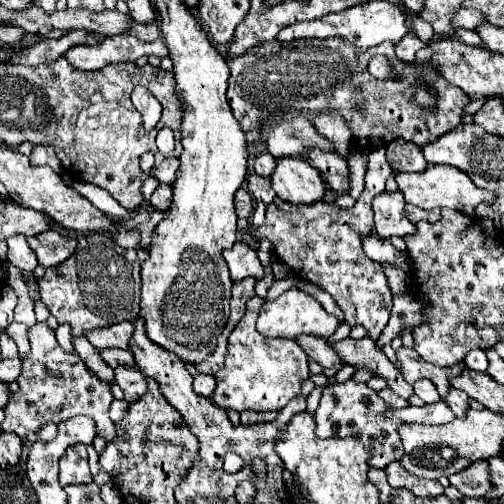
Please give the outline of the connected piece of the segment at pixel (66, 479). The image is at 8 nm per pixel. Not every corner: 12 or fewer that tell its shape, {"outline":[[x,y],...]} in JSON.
{"outline":[[73,444],[59,460],[63,486],[93,482],[87,446]]}

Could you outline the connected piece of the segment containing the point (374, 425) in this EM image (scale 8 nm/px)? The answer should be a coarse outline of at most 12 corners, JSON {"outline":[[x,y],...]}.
{"outline":[[365,382],[325,386],[317,436],[361,436],[371,468],[405,456],[401,420]]}

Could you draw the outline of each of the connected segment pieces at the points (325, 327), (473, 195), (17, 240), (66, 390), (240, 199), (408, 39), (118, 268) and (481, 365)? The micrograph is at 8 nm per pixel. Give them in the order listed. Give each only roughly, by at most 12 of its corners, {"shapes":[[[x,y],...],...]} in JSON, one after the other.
{"shapes":[[[291,288],[265,302],[263,336],[329,338],[339,326],[309,294]],[[429,164],[397,174],[405,202],[465,212],[495,200],[465,172]],[[25,236],[7,240],[7,260],[21,272],[33,272],[39,262]],[[47,322],[29,328],[3,432],[25,440],[85,414],[115,440],[111,384],[67,354]],[[245,188],[235,194],[239,218],[253,214],[253,198]],[[415,34],[407,36],[395,46],[403,62],[415,60],[417,52],[425,48]],[[79,236],[41,302],[73,336],[139,314],[147,250]],[[471,350],[465,366],[475,372],[487,372],[487,356],[483,350]]]}

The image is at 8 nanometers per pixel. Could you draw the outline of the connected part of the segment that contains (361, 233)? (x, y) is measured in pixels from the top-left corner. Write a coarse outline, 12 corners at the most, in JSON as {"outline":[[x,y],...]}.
{"outline":[[385,148],[353,208],[269,204],[255,240],[377,340],[393,294],[363,252]]}

